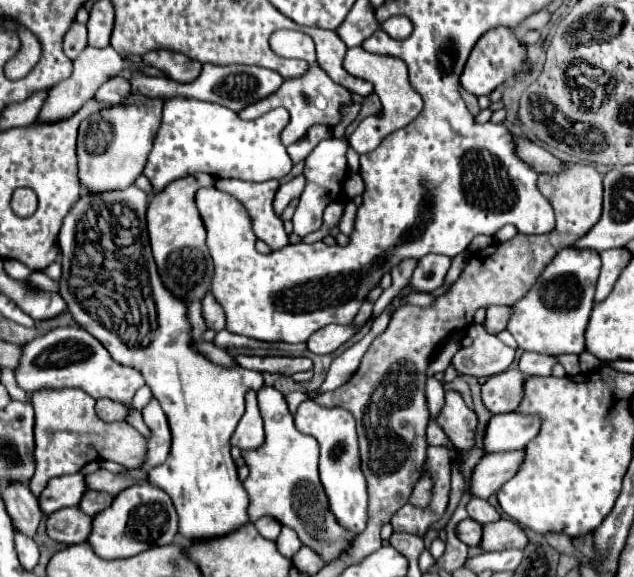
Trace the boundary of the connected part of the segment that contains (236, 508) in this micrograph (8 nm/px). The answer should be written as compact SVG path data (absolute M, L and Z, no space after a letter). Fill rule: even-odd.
M130 185L124 191L104 191L104 193L90 193L88 189L82 191L78 201L72 205L68 215L64 217L58 233L58 243L62 249L60 295L66 301L68 313L72 315L72 319L90 335L100 339L102 345L110 351L112 359L120 361L122 365L134 367L136 371L142 373L146 385L152 391L152 397L164 409L170 431L172 431L172 447L170 447L168 459L160 467L154 467L148 471L150 483L170 493L180 517L180 535L190 543L198 543L214 537L224 537L250 523L248 519L250 499L246 489L242 487L242 481L238 479L236 465L230 457L230 437L240 417L244 415L246 393L258 391L264 385L264 377L258 371L216 365L192 347L194 341L192 341L190 323L188 323L188 303L178 297L172 297L172 293L164 287L150 253L150 243L146 233L146 207L148 207L148 195L136 185ZM94 203L106 205L108 209L112 209L114 203L126 205L142 221L138 225L142 231L140 235L142 249L138 255L142 273L138 273L138 277L148 279L154 307L150 305L148 309L146 303L138 303L138 299L134 299L130 291L130 297L128 297L130 315L124 313L124 319L122 319L124 325L120 325L124 331L106 329L106 325L92 319L90 313L84 311L84 307L68 289L68 277L70 277L72 259L76 253L78 223L84 219L86 211L92 209Z

